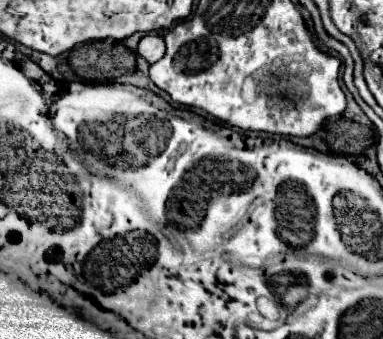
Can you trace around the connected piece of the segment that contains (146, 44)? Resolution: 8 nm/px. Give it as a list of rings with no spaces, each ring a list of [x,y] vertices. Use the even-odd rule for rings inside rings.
[[[144,35],[144,37],[140,39],[138,53],[140,53],[148,63],[156,63],[158,59],[162,59],[162,57],[164,57],[164,51],[166,51],[166,45],[164,45],[162,35]]]

